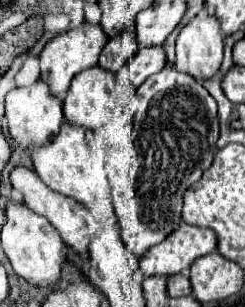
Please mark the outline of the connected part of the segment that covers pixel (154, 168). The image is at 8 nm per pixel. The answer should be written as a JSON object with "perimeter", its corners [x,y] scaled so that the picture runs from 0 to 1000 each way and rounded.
{"perimeter":[[[694,212],[571,277],[531,329],[522,368],[547,394],[531,492],[441,583],[506,798],[522,824],[571,850],[612,805],[661,792],[735,739],[743,642],[857,544],[890,492],[890,381],[882,329],[849,309],[833,277],[710,231]]]}

